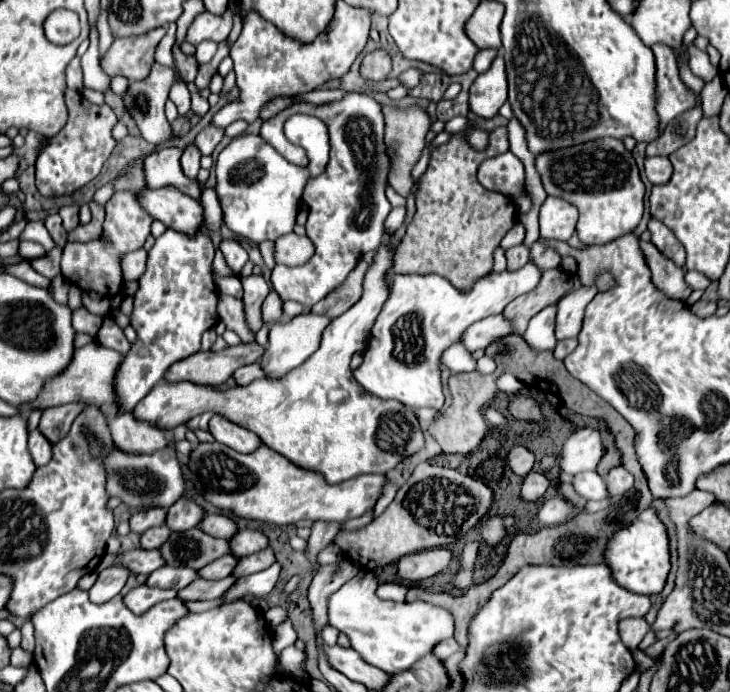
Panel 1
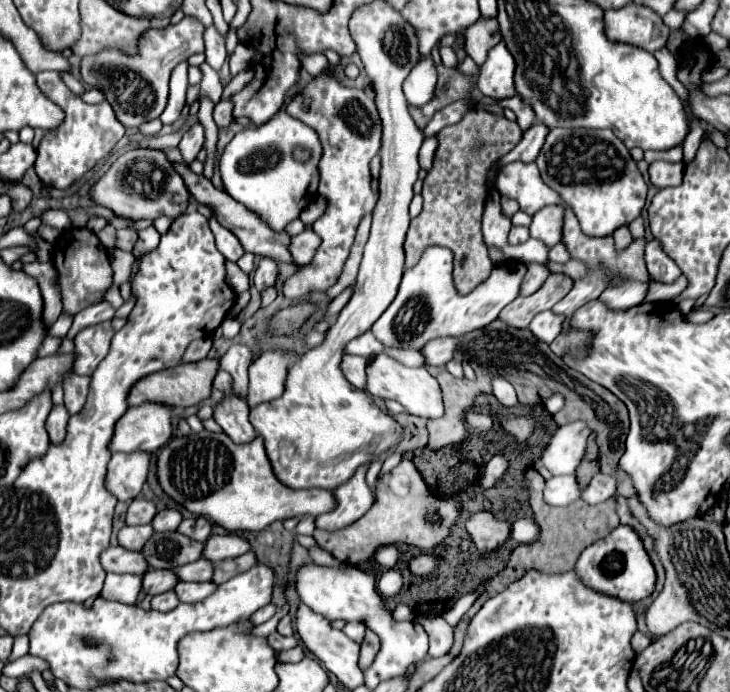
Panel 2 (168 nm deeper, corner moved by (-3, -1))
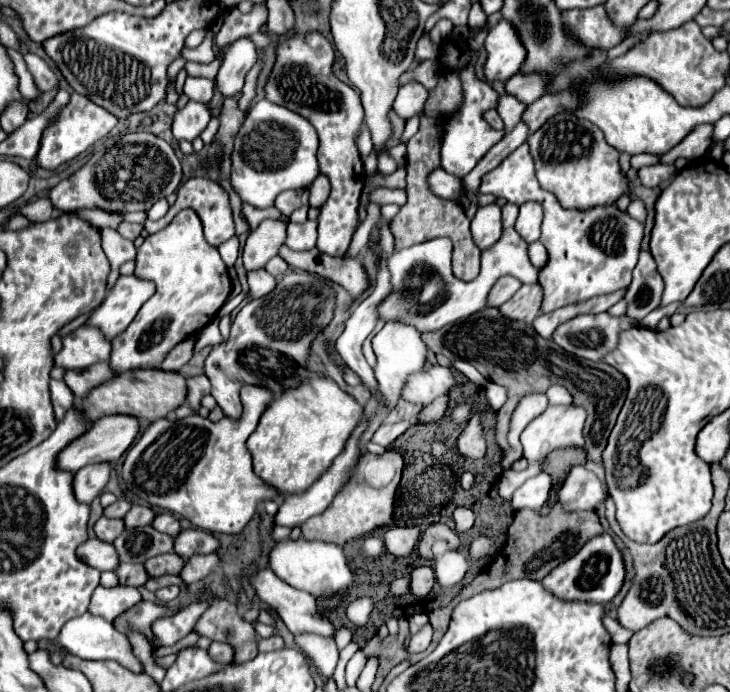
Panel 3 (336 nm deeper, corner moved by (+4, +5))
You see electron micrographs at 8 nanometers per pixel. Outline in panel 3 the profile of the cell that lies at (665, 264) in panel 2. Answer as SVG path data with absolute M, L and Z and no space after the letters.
M648 250L640 252L640 260L634 268L634 278L632 284L628 286L626 302L628 302L628 316L634 322L640 322L646 314L650 314L662 296L664 282L662 276L656 268L654 256Z

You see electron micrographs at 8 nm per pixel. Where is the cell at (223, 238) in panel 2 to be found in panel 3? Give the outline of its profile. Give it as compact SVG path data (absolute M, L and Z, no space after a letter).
M190 178L186 182L182 182L182 186L178 188L178 198L176 202L170 206L168 214L158 220L158 222L150 222L148 218L144 220L144 230L148 232L158 232L162 230L180 210L184 208L192 208L196 210L196 214L200 216L202 220L202 226L204 226L204 236L206 236L206 242L212 244L214 248L218 248L222 242L226 242L228 238L234 236L234 220L232 220L232 210L230 210L230 202L228 202L228 194L222 190L220 184L212 182L212 180L206 180L206 178Z

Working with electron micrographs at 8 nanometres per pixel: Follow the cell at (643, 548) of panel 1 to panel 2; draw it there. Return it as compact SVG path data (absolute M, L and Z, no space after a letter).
M617 526L609 536L593 542L585 548L573 568L581 584L601 594L609 594L623 602L639 602L649 596L655 588L653 564L639 540L639 536L629 526Z

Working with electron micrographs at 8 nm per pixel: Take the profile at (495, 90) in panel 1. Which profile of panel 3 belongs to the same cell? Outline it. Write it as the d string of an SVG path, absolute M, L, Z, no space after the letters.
M500 20L490 30L484 48L488 52L488 58L484 64L484 76L488 82L494 82L494 80L506 82L520 70L524 62L524 48L514 28L506 20Z

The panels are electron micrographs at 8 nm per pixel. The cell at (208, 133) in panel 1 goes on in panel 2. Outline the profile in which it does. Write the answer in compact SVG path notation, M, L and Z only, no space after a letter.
M221 98L221 102L215 106L215 112L213 112L215 124L219 124L219 126L227 126L227 124L233 120L231 110L233 110L233 102L231 102L231 98Z

